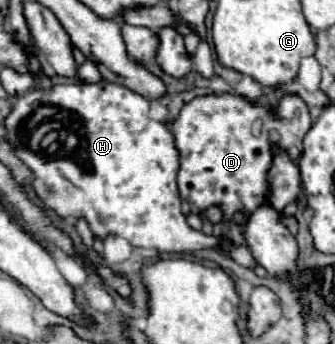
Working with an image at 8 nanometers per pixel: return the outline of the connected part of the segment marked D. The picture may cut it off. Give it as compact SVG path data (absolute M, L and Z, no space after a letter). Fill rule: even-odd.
M227 93L195 97L181 109L173 125L169 125L179 151L181 167L177 173L177 185L181 199L191 205L193 213L219 205L225 219L231 219L231 215L239 209L249 215L265 203L267 197L267 171L271 167L269 149L273 141L283 149L301 149L309 127L311 115L299 97L283 97L273 117L267 115L265 107L255 107L239 95ZM273 133L277 135L275 139Z

